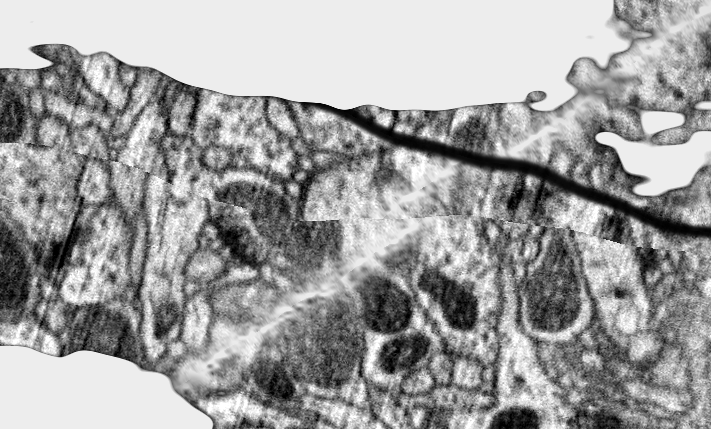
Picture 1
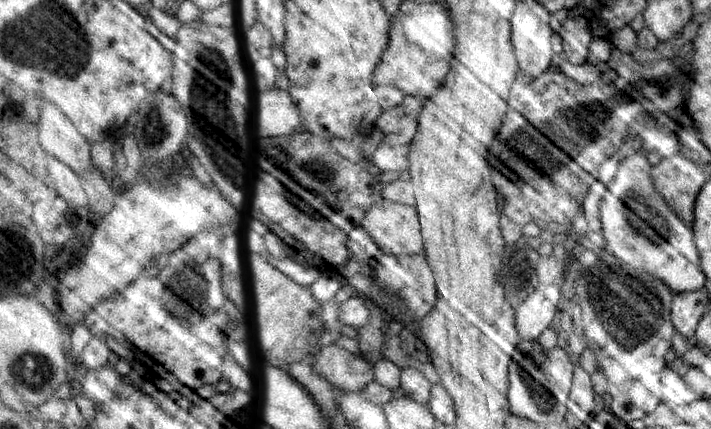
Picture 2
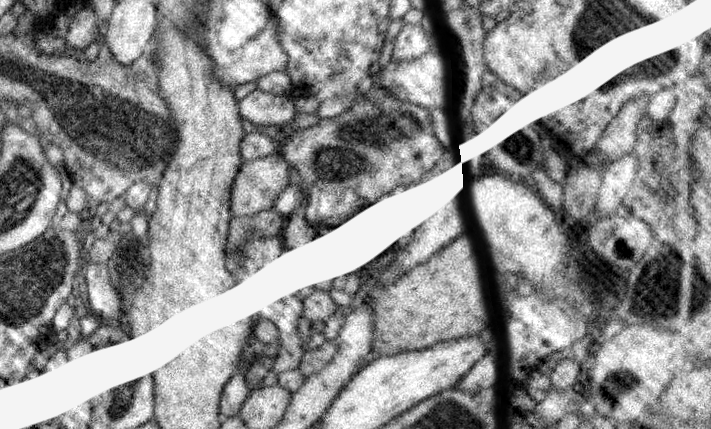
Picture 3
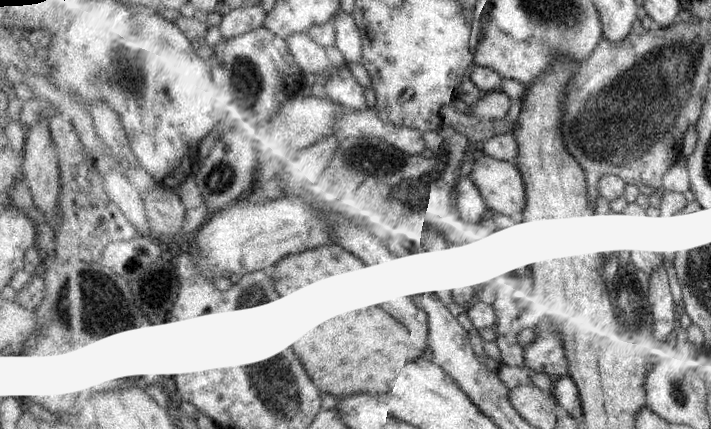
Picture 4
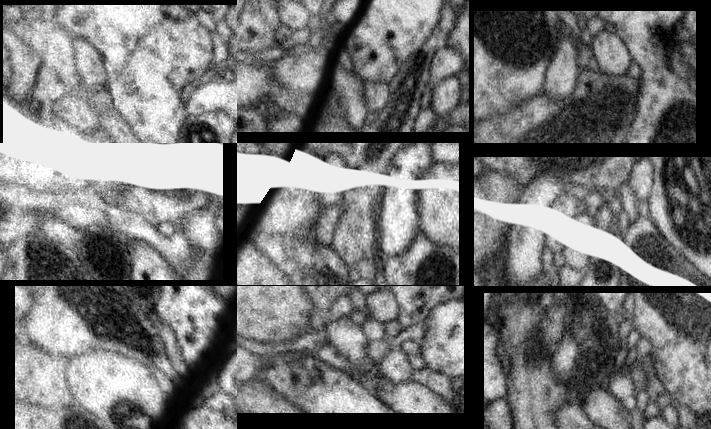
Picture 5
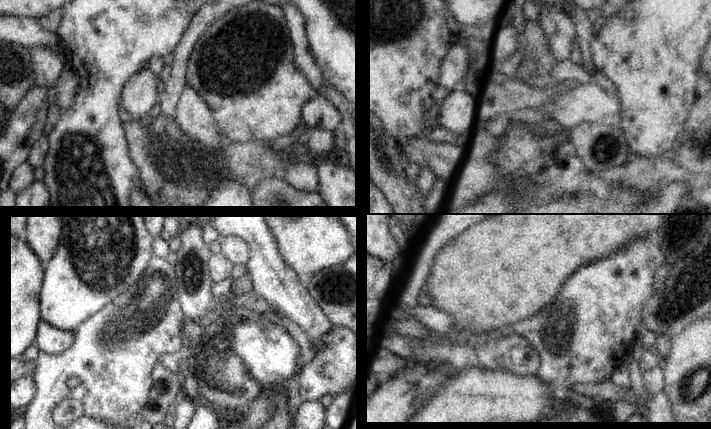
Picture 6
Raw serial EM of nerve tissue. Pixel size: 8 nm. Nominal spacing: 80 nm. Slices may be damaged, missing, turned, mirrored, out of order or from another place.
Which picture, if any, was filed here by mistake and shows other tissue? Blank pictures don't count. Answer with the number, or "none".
1

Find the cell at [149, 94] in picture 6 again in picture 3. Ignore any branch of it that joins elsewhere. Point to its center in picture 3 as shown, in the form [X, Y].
[82, 28]

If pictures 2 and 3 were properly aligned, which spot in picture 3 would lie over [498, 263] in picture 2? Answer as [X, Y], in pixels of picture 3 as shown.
[150, 248]

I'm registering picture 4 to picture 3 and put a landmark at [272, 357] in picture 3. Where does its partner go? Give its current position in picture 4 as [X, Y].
[528, 359]

